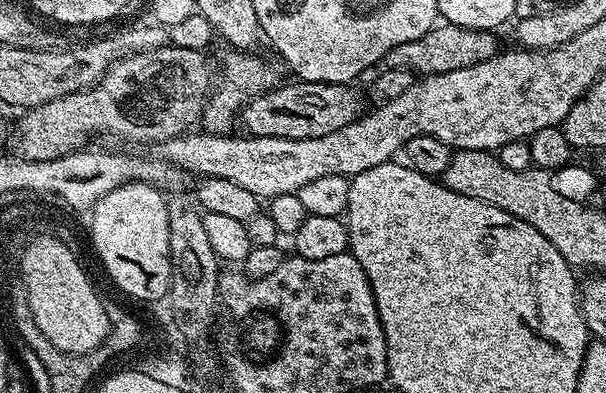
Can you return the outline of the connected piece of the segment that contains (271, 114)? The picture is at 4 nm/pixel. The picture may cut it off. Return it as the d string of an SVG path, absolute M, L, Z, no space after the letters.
M290 80L290 85L278 84L276 89L252 97L239 114L240 124L250 137L278 137L279 139L319 139L347 127L347 123L362 116L361 97L352 84L332 85L318 81Z

